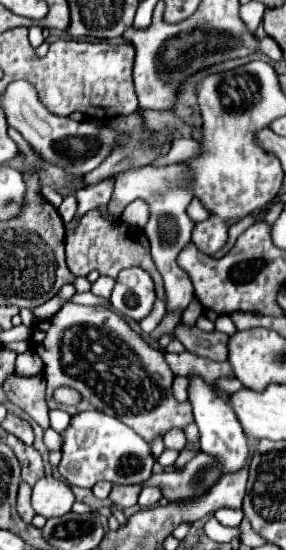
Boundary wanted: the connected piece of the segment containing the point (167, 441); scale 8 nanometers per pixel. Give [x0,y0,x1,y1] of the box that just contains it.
[164,429,186,451]

